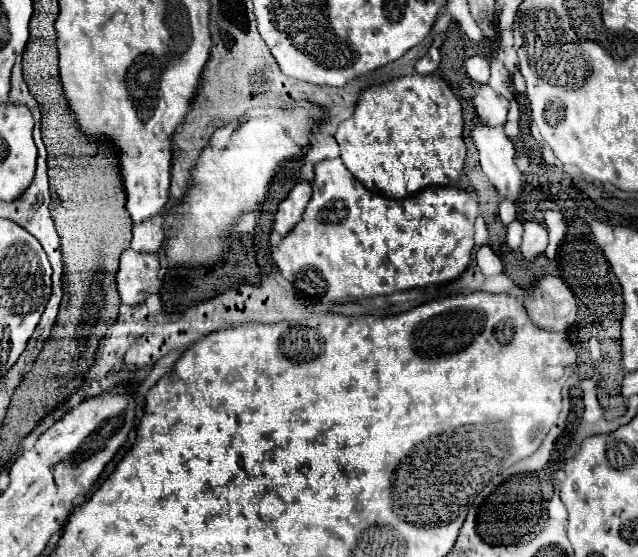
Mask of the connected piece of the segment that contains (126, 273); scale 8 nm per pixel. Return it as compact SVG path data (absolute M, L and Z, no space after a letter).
M126 249L120 257L120 269L116 275L116 287L124 305L144 303L148 295L160 289L160 263L152 253L138 253Z

